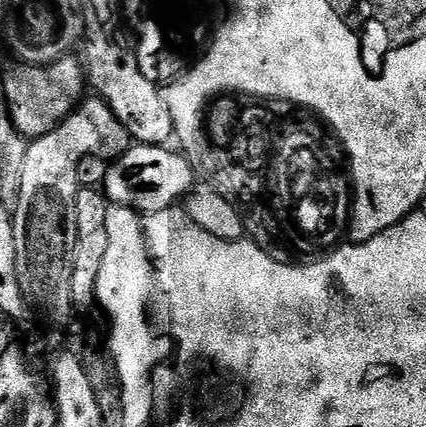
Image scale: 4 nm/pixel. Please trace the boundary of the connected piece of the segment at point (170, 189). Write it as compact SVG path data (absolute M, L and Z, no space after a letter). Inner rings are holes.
M135 144L127 149L122 156L118 157L108 167L107 177L102 184L102 191L105 193L108 201L112 205L121 208L133 208L138 213L160 213L176 207L175 204L184 199L192 191L193 185L196 183L196 169L190 160L182 151L170 152L170 147L161 144Z

